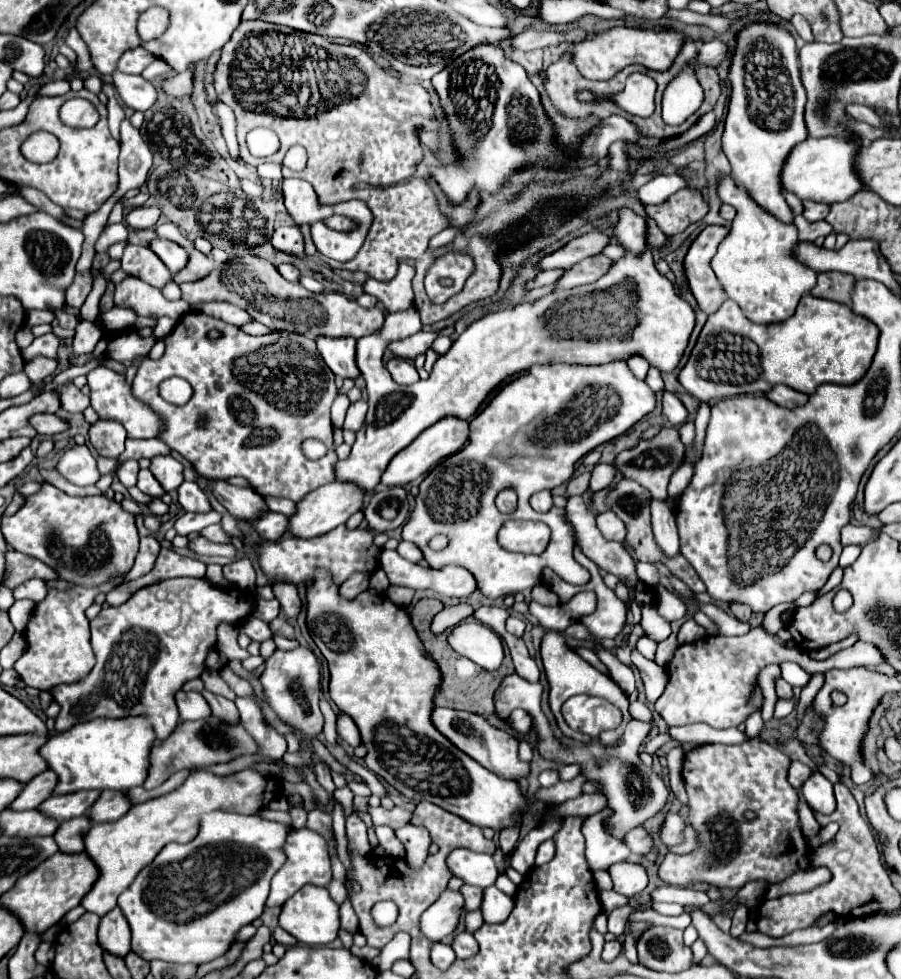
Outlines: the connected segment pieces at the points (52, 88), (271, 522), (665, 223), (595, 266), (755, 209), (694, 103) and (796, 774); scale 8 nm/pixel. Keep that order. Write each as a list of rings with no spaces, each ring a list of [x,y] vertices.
[[[56,80],[56,82],[44,84],[44,88],[40,90],[40,96],[60,96],[66,92],[70,92],[70,84],[66,80]]]
[[[266,512],[258,522],[254,522],[254,530],[264,538],[264,540],[278,540],[286,532],[286,518],[284,514],[278,512]]]
[[[680,190],[662,204],[644,206],[644,212],[648,218],[656,220],[666,236],[676,236],[690,224],[702,220],[708,214],[708,204],[698,190]]]
[[[604,254],[598,256],[590,256],[582,262],[578,262],[576,266],[572,266],[570,270],[566,270],[566,274],[556,282],[558,288],[576,288],[582,284],[590,284],[596,282],[602,274],[606,274],[606,270],[610,270],[614,262],[610,258],[606,258]]]
[[[730,176],[720,178],[718,196],[724,204],[736,208],[734,226],[724,242],[720,242],[716,256],[712,258],[712,270],[720,280],[724,292],[734,300],[748,320],[758,324],[784,322],[798,306],[804,292],[810,292],[816,282],[816,272],[796,260],[798,230],[792,224],[776,220],[762,210],[742,188],[734,184]]]
[[[692,70],[676,76],[662,98],[662,118],[666,124],[682,124],[702,104],[702,88]]]
[[[792,762],[792,764],[790,764],[788,782],[790,782],[796,790],[800,790],[802,782],[804,782],[808,776],[810,776],[810,766],[806,766],[806,764],[802,764],[802,762]]]

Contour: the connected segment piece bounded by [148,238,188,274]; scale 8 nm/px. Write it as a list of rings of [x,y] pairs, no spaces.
[[[156,238],[150,242],[148,246],[166,266],[172,274],[176,274],[178,270],[182,270],[188,262],[188,254],[182,246],[178,246],[176,242],[170,242],[170,240],[162,240],[162,238]]]

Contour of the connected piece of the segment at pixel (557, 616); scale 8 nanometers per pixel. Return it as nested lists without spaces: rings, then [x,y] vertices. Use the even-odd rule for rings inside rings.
[[[580,592],[566,604],[556,606],[542,606],[538,602],[530,604],[530,614],[536,616],[538,624],[546,630],[564,632],[570,624],[580,622],[584,616],[596,610],[596,594],[594,592]]]

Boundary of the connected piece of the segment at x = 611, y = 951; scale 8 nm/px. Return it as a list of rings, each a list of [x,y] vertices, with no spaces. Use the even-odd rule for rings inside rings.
[[[617,940],[607,941],[604,944],[601,957],[604,961],[612,961],[622,951],[622,944]]]

